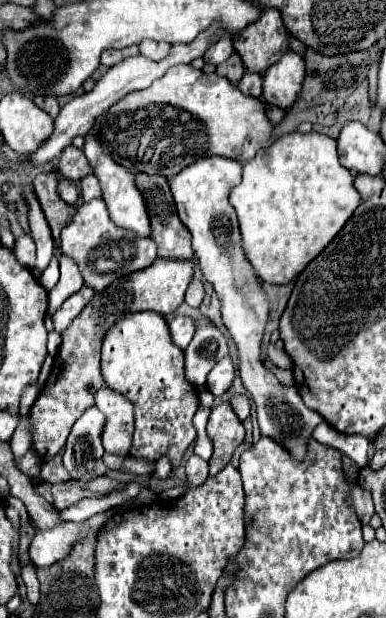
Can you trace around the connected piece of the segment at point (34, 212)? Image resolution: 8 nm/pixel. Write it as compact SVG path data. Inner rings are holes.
M32 189L26 191L26 199L30 205L30 227L32 227L32 237L36 243L36 265L34 265L34 277L40 277L40 273L48 267L54 251L54 239L50 235L50 227L44 219L44 213L40 211L38 199L32 193Z

